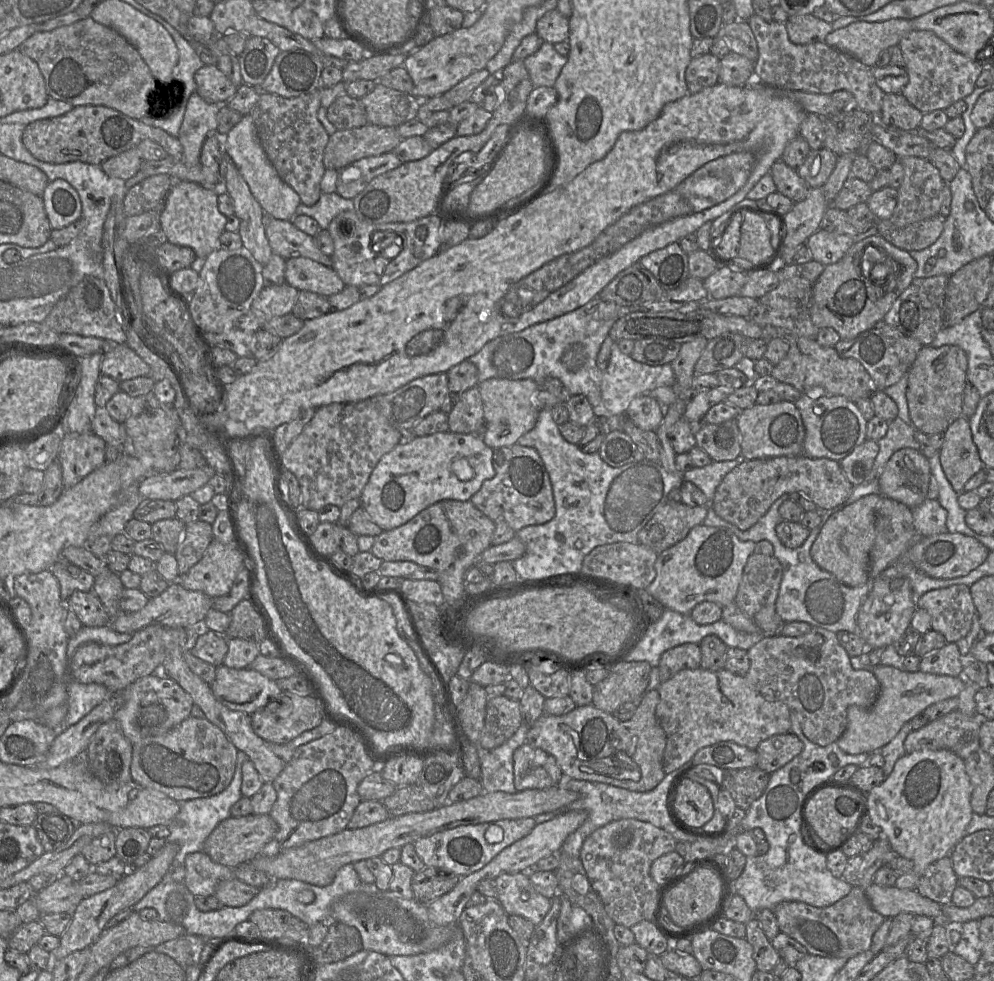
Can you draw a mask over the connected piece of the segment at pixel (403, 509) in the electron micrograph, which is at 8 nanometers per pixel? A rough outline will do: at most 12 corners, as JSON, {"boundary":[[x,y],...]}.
{"boundary":[[403,434],[360,504],[388,531],[496,474],[480,435]]}

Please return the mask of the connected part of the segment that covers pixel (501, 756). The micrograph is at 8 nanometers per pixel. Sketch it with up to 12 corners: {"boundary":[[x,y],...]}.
{"boundary":[[523,723],[502,745],[477,746],[484,792],[518,792],[513,754],[526,743]]}

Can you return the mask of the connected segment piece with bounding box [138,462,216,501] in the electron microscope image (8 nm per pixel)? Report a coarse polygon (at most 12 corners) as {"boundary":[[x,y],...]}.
{"boundary":[[205,462],[142,479],[144,499],[177,501],[215,473]]}

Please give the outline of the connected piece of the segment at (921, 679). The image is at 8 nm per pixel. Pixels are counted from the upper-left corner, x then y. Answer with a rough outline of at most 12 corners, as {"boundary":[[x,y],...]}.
{"boundary":[[873,668],[871,708],[849,707],[836,741],[881,753],[904,724],[958,697],[963,676]]}

